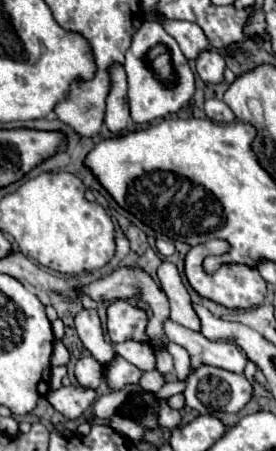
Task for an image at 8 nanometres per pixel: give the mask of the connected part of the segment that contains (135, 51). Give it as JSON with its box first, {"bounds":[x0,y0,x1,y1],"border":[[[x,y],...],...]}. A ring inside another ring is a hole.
{"bounds":[125,20,195,124],"border":[[[145,20],[141,24],[141,28],[133,34],[133,40],[131,40],[131,46],[125,54],[125,72],[127,72],[127,80],[129,80],[129,108],[131,108],[131,118],[137,122],[137,124],[143,124],[143,122],[151,122],[151,120],[159,120],[159,118],[167,118],[175,112],[181,110],[181,106],[185,106],[189,102],[189,98],[195,94],[195,78],[193,78],[193,72],[189,68],[189,62],[187,58],[183,56],[179,44],[175,42],[175,38],[171,38],[163,26],[155,20]],[[157,44],[163,44],[167,46],[169,54],[171,54],[171,66],[173,66],[173,74],[175,74],[175,82],[173,86],[167,86],[163,84],[151,70],[151,64],[149,64],[149,58],[147,58],[147,52],[157,46]]]}

